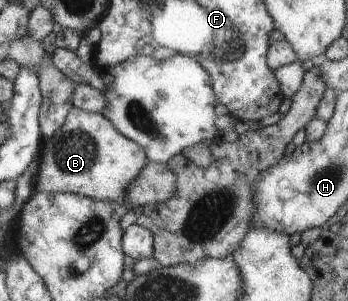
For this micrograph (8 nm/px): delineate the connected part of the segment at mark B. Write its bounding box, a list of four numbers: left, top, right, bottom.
[32,106,147,205]

